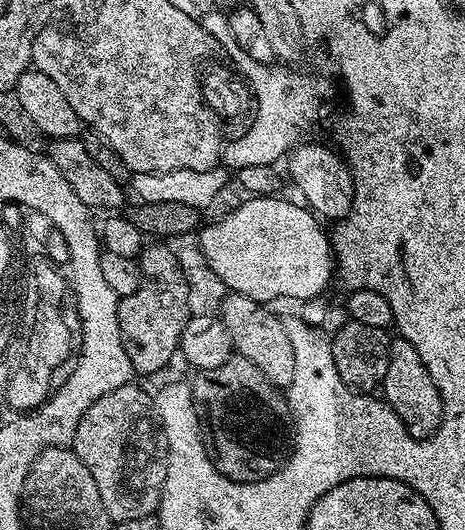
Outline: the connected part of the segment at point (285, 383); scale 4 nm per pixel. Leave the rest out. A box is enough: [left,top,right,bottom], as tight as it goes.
[220,292,295,388]

